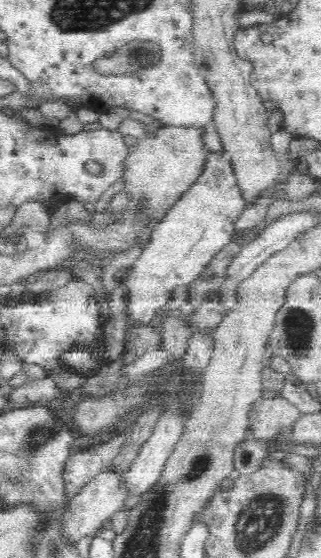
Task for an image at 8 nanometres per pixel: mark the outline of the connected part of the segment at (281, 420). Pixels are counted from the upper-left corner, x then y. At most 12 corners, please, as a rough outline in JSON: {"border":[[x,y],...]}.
{"border":[[279,395],[251,403],[249,437],[288,433],[301,416]]}

